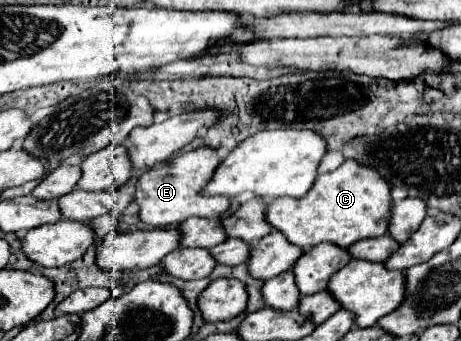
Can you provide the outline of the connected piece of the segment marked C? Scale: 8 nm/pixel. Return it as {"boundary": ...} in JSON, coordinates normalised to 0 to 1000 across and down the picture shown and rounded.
{"boundary":[[[751,466],[733,496],[703,507],[677,543],[677,560],[651,584],[607,578],[577,613],[577,642],[590,666],[612,677],[620,701],[655,730],[690,713],[729,713],[759,724],[798,695],[842,683],[850,636],[850,543],[807,490],[790,490],[772,466]]]}

